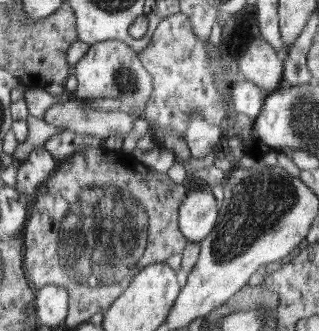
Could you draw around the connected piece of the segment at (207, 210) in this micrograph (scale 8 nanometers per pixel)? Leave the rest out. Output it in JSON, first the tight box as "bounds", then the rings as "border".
{"bounds":[178,189,218,242],"border":[[[198,189],[188,191],[178,213],[179,228],[190,242],[202,241],[214,229],[218,207],[214,194]]]}

